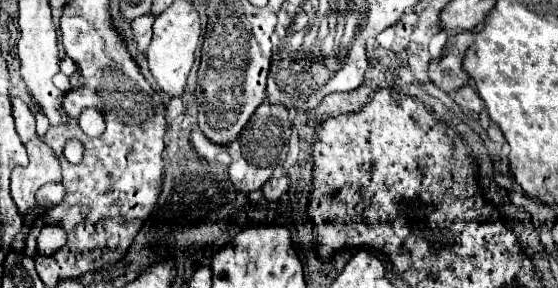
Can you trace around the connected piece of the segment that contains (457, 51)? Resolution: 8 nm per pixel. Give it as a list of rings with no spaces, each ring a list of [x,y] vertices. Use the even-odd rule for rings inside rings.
[[[476,30],[474,32],[460,32],[456,36],[452,36],[446,42],[444,52],[436,60],[430,62],[428,76],[444,92],[456,92],[468,84],[470,76],[462,68],[462,58],[464,58],[468,46],[474,42],[474,36],[476,36]]]

